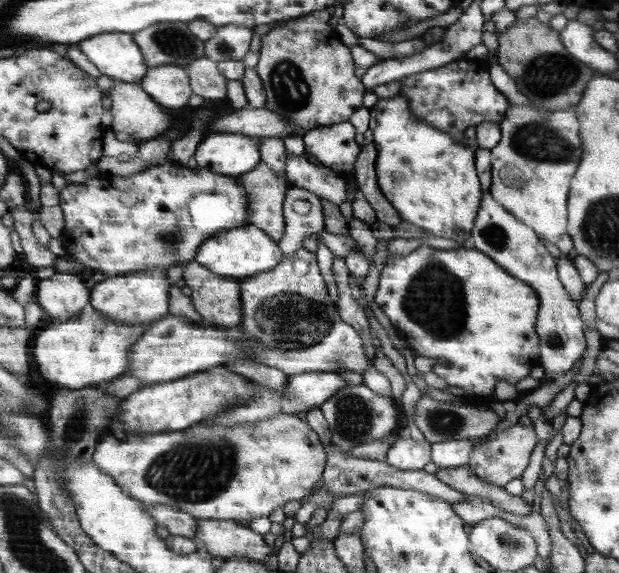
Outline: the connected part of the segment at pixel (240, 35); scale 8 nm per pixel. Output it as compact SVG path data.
M223 25L217 29L215 37L206 43L207 59L219 63L221 61L242 61L249 52L253 31L241 25Z

